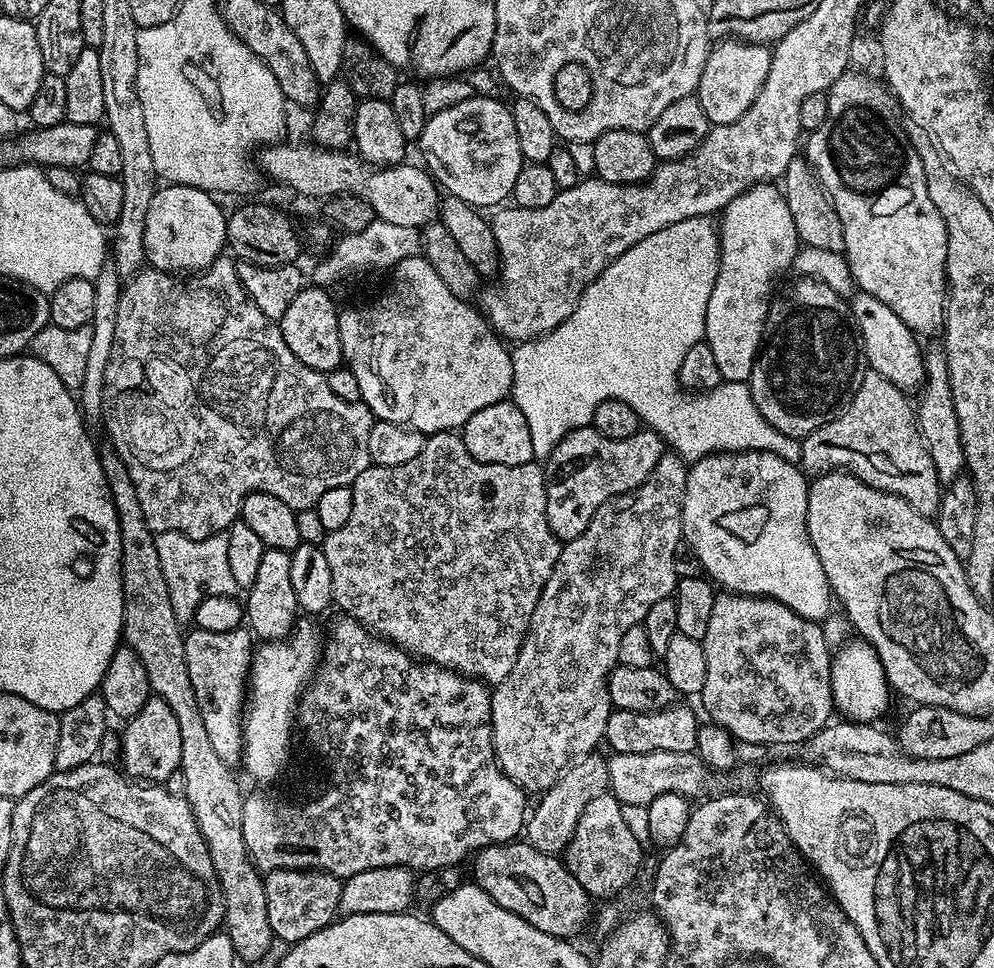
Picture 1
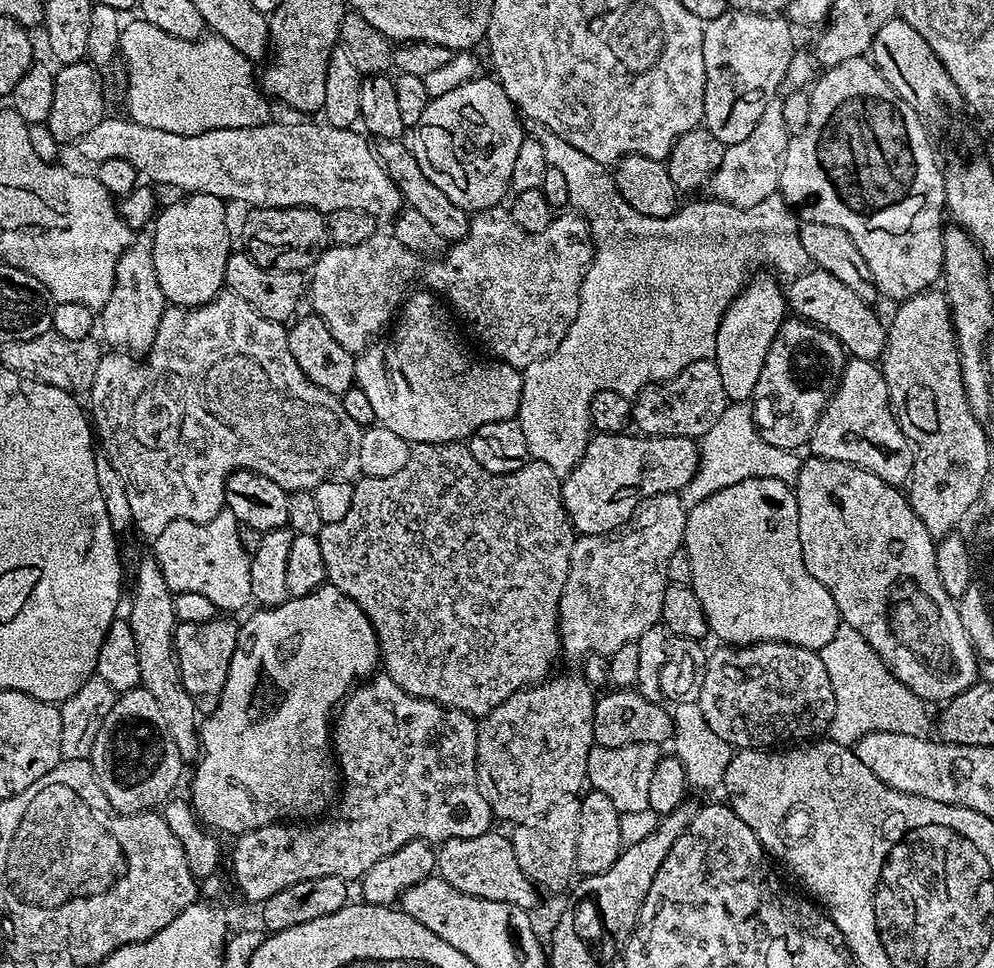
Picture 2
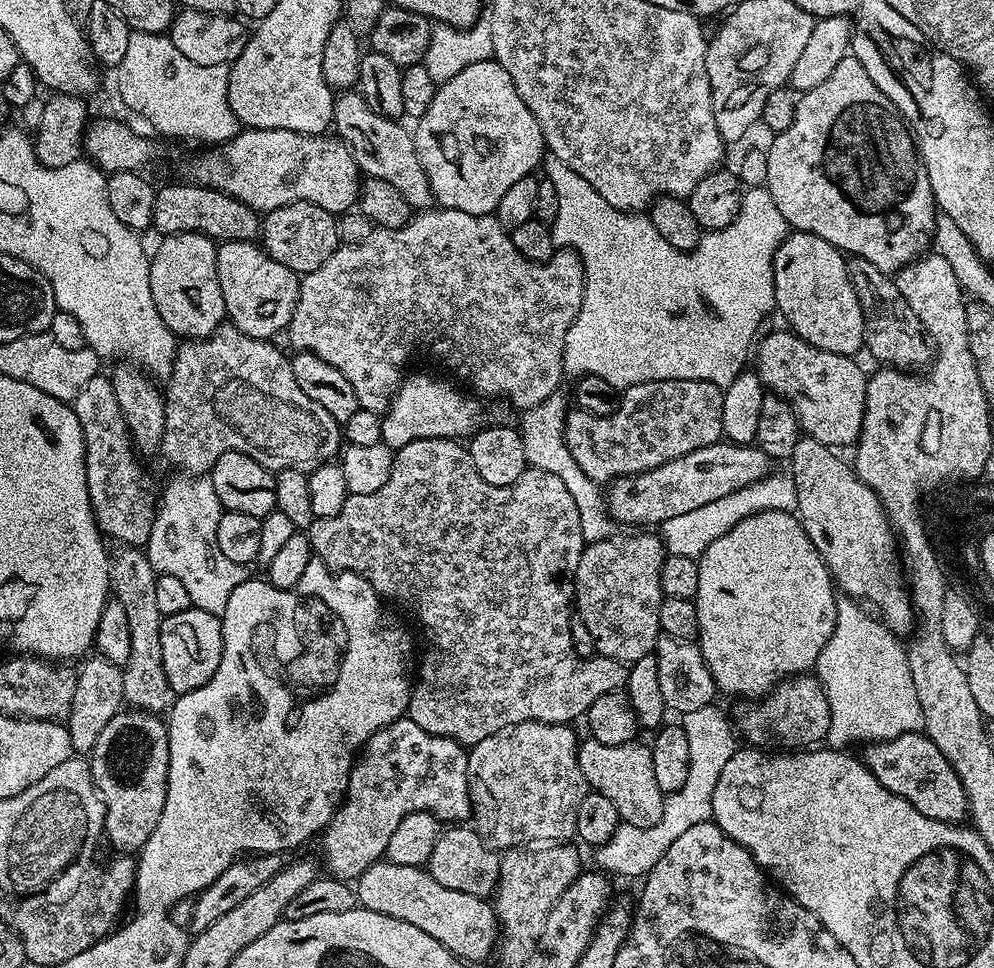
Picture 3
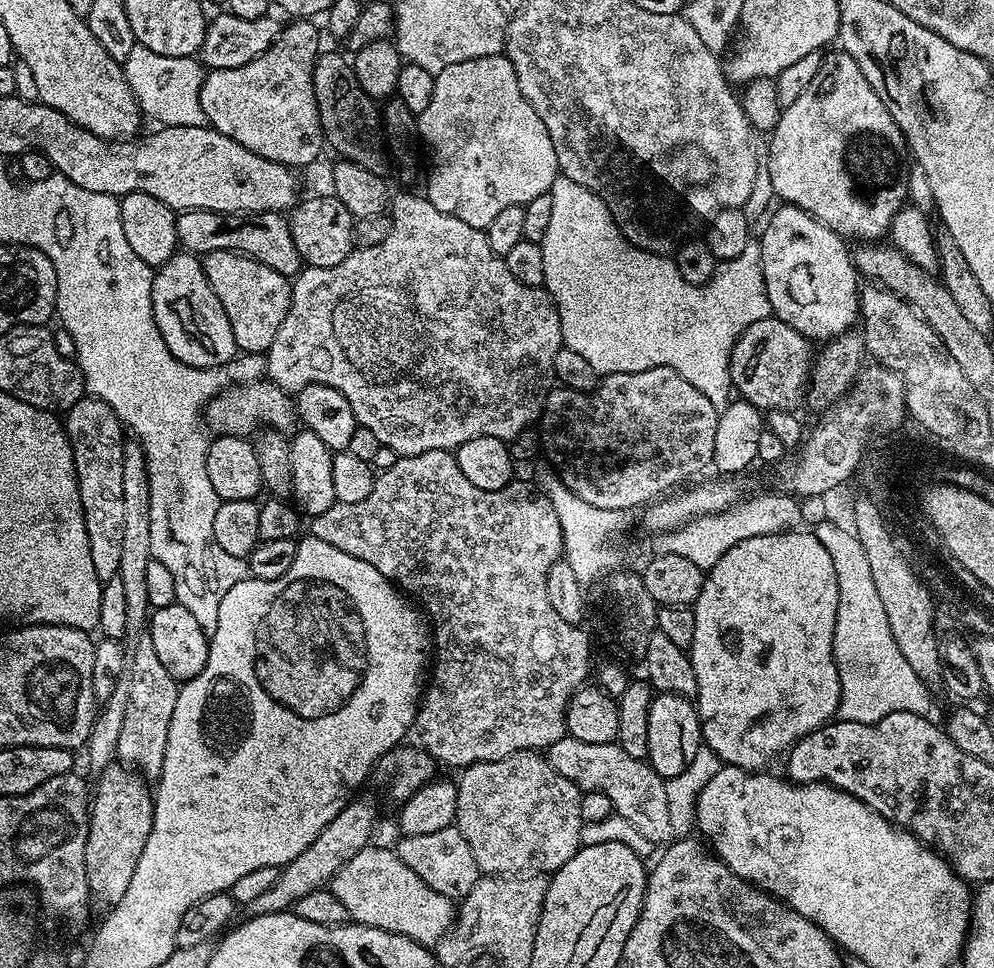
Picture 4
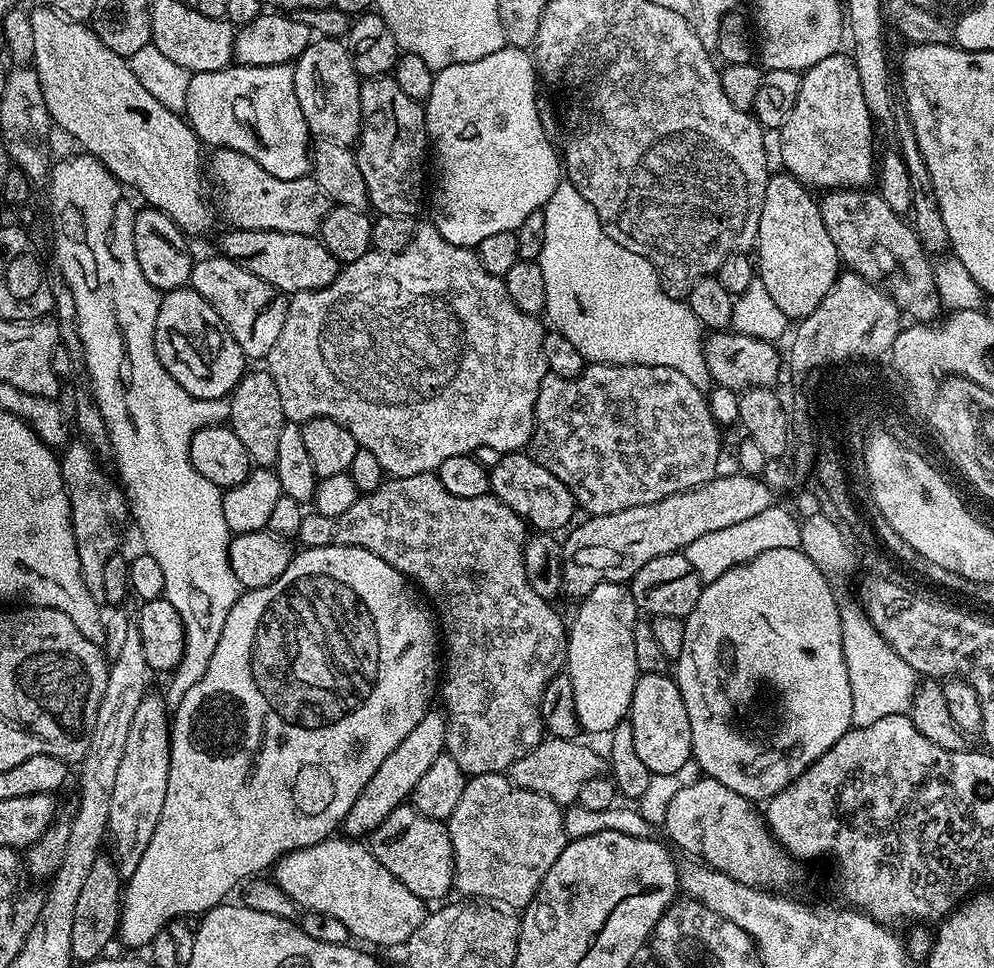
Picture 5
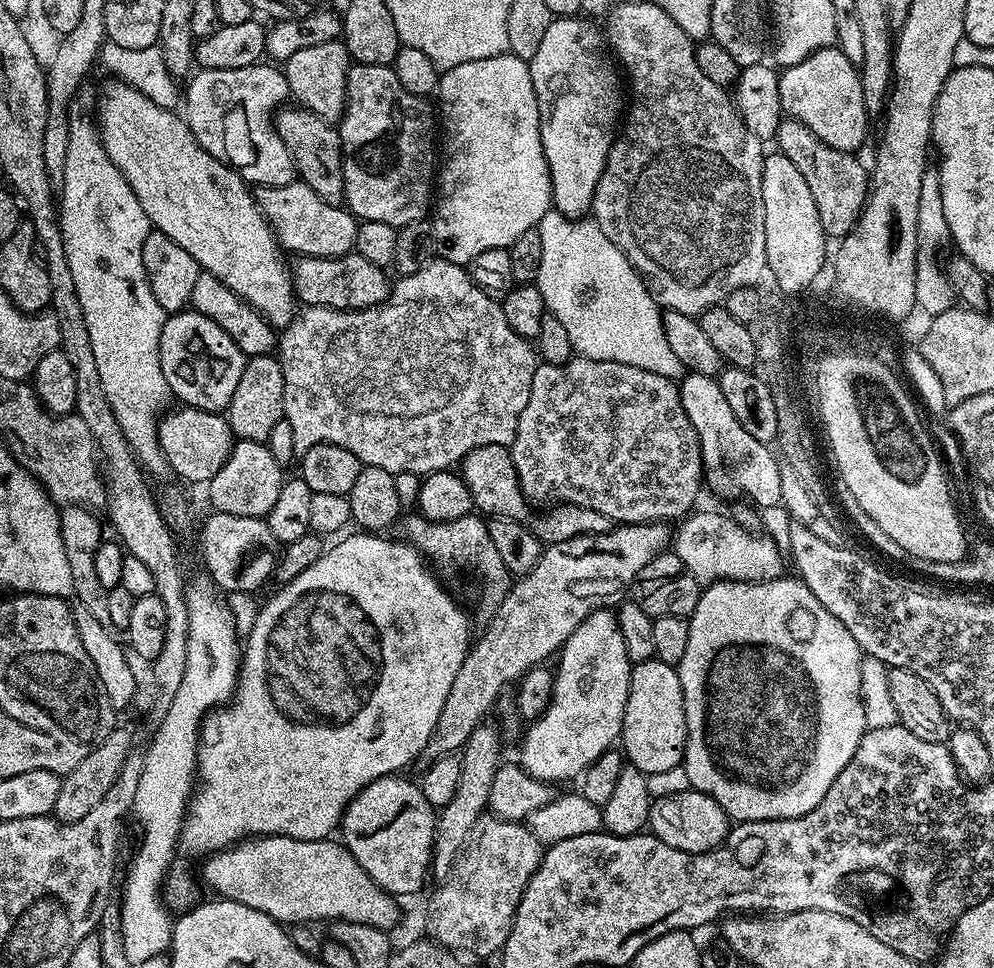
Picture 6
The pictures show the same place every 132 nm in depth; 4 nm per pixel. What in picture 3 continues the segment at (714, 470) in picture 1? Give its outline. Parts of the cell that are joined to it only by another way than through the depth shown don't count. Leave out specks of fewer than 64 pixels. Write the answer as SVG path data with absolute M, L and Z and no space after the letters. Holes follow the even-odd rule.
M766 510L753 516L747 516L742 518L742 522L735 524L726 534L722 534L722 538L714 538L714 542L710 542L710 546L706 546L706 550L698 558L698 594L695 601L698 610L698 626L700 627L698 637L700 653L704 656L706 666L714 678L717 693L724 695L725 692L728 696L763 698L781 681L811 673L815 669L818 654L822 654L822 646L826 646L826 642L834 630L837 599L838 592L833 585L832 575L828 572L828 567L822 562L814 542L810 542L806 530L792 512Z

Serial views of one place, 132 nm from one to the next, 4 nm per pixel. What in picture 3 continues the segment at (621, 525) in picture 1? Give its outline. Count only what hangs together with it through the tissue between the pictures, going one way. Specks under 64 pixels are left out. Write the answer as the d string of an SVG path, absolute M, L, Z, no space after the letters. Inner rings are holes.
M651 531L641 532L644 532L641 536L624 536L621 540L593 539L585 543L574 581L575 615L586 626L586 630L590 630L590 638L596 643L597 653L606 658L619 660L625 666L631 666L635 660L643 656L653 655L656 640L662 634L658 614L665 597L660 581L662 562L666 555L664 542L659 535L651 536L648 533ZM527 720L471 745L468 752L468 785L472 799L470 820L488 847L507 850L536 846L541 842L568 842L576 836L578 806L590 789L584 782L582 766L578 766L578 739L574 729L566 724Z

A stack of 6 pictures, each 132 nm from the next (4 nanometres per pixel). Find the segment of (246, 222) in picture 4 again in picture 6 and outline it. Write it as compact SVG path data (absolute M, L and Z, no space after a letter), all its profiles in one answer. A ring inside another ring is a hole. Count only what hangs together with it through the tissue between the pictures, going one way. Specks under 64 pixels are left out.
M355 250L345 256L334 258L314 258L301 256L291 265L290 271L294 277L296 299L301 305L313 308L336 308L340 312L372 308L382 304L388 298L390 291L389 273L383 268L374 266L370 258L362 258Z

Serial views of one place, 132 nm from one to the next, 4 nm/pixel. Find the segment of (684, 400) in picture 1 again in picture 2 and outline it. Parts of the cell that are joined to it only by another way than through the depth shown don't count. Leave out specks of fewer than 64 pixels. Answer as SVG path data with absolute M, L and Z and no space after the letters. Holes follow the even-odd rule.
M532 124L530 134L542 142L548 167L558 170L566 178L570 190L569 205L584 217L594 241L592 265L582 282L578 314L570 330L566 330L566 338L558 342L550 355L523 369L518 423L522 434L526 434L528 455L538 462L546 462L550 470L563 478L577 462L576 451L583 450L590 439L588 407L594 394L602 390L618 390L618 394L635 397L646 385L668 380L690 362L703 357L706 350L701 344L687 348L684 340L700 340L696 320L722 322L732 299L739 296L748 283L755 256L769 260L778 271L791 274L805 271L810 261L799 238L801 221L779 195L758 202L758 206L745 208L728 204L725 200L707 198L696 200L685 208L683 205L673 216L650 218L638 214L638 210L618 194L615 175L605 165L594 162L590 154L582 154L578 146L570 146L566 138L541 124ZM652 328L656 328L656 344L652 344ZM744 402L729 403L727 410L714 422L712 429L705 436L699 437L700 469L694 478L682 490L685 505L691 506L710 498L718 490L726 486L734 486L734 482L742 482L746 478L778 478L782 482L795 485L800 473L801 457L793 449L770 446L766 438L758 430L752 417L751 407Z

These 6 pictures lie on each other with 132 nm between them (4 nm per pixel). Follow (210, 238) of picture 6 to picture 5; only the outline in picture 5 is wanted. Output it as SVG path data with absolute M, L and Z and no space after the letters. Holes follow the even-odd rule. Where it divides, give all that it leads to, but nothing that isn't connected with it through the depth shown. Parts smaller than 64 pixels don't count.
M41 6L41 8L34 10L31 9L29 20L34 32L34 54L31 63L34 65L38 78L42 82L42 98L46 98L46 110L52 115L53 125L59 131L61 128L66 135L73 136L84 147L81 149L87 155L93 156L95 160L105 164L108 167L108 172L114 174L125 189L131 190L133 193L136 191L144 199L143 203L147 207L162 210L162 214L169 216L183 230L185 236L195 238L195 236L202 235L203 232L210 231L212 228L212 208L208 205L207 198L204 197L206 156L200 153L202 151L200 139L196 137L196 132L192 129L187 119L181 113L166 110L166 106L162 106L162 102L158 102L158 98L154 98L154 94L150 94L150 90L146 90L146 86L142 86L142 82L134 74L131 63L125 57L114 54L114 50L107 48L92 32L91 27L87 23L78 20L68 20L62 14L55 12L53 8L47 6Z

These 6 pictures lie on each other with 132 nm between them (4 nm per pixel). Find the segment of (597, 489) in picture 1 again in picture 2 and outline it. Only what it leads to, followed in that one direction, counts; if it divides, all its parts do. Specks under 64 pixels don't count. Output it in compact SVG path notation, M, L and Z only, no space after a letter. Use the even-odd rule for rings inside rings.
M596 434L579 453L575 466L563 477L560 497L572 527L580 536L599 536L624 527L640 503L663 492L679 493L700 469L700 445L690 436L646 436L643 434Z

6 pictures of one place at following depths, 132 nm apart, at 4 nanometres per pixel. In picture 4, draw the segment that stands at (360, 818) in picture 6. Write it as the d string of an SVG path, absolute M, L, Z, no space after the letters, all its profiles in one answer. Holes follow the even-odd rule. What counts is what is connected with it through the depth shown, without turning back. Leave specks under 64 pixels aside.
M454 826L438 830L434 834L401 835L399 839L394 844L398 858L402 858L402 862L410 866L410 870L414 870L414 874L418 874L418 878L422 878L426 886L430 886L430 890L438 890L438 894L453 902L463 900L482 879L478 862L474 862L474 850L470 850L470 842L466 842L466 838L462 838L462 834Z

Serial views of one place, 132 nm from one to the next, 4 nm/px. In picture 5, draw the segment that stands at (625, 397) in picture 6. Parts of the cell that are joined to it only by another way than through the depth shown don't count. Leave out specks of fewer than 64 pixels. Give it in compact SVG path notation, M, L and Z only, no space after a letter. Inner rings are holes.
M589 363L573 380L546 375L542 378L542 386L538 386L538 402L534 410L534 430L530 441L530 455L558 482L562 482L570 490L577 505L585 508L585 513L593 516L602 514L618 514L618 510L630 510L630 506L650 506L650 502L662 502L662 498L670 498L670 494L685 492L697 488L717 475L716 467L720 464L720 432L716 429L716 420L708 409L705 393L690 378L685 378L679 370L670 370L670 366L642 366L641 364L593 364Z

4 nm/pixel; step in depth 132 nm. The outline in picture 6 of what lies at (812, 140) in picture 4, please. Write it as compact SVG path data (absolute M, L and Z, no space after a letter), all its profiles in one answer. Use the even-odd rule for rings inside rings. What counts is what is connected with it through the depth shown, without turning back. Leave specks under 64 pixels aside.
M835 46L823 48L814 54L810 54L810 58L802 58L802 62L783 69L780 72L778 94L782 98L784 116L805 124L819 140L826 142L826 146L832 146L834 150L850 153L855 153L860 150L856 148L863 146L864 139L868 136L870 117L864 105L862 82L857 65L852 64L850 58L846 58L846 54L842 54L840 48Z

